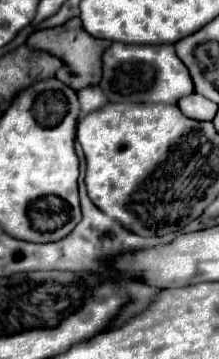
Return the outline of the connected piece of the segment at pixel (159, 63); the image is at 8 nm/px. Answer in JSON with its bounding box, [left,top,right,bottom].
[100,44,194,104]

